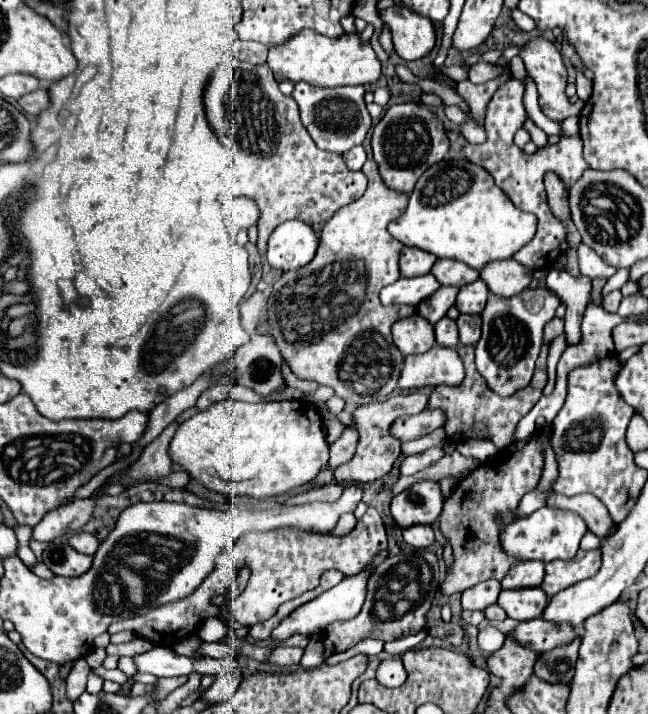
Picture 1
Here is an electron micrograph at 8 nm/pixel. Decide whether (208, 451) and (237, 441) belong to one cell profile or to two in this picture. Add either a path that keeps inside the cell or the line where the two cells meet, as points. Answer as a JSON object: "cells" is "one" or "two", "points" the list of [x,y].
{"cells":"one","points":[[211,458]]}

